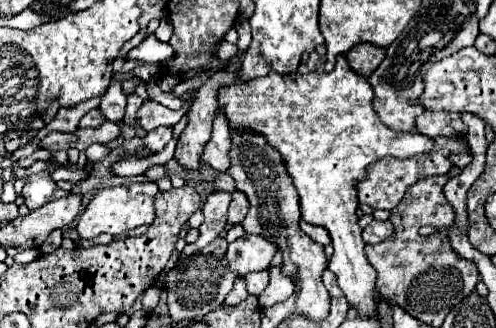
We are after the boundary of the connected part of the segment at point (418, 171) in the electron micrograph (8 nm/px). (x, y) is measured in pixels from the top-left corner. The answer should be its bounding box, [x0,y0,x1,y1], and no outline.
[355,138,467,210]

